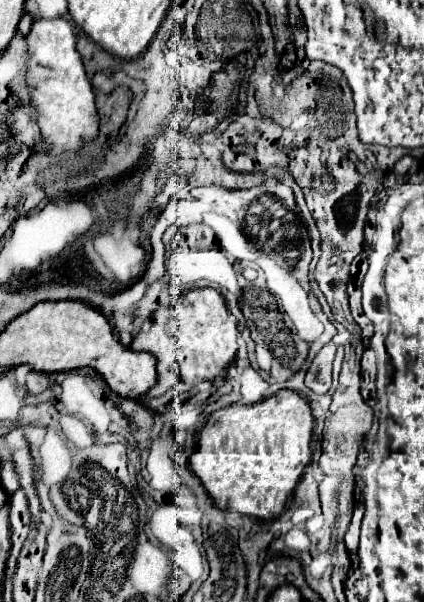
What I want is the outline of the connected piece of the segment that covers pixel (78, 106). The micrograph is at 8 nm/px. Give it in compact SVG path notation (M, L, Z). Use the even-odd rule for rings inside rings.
M37 18L27 36L29 46L29 70L27 84L31 86L33 104L39 112L39 128L43 140L53 152L77 150L87 140L97 136L99 116L95 110L95 96L91 92L91 82L85 76L81 56L75 50L73 24L67 18L45 20Z

